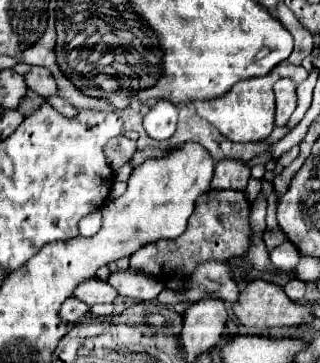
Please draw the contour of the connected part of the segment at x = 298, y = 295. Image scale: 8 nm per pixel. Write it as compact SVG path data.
M288 280L288 284L284 286L284 292L288 294L288 298L290 300L294 300L294 302L298 302L298 300L302 300L304 298L304 282L300 282L300 280Z

